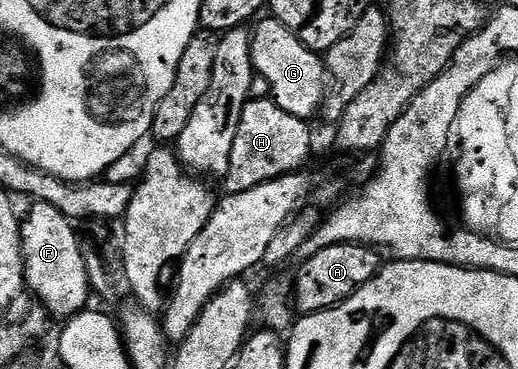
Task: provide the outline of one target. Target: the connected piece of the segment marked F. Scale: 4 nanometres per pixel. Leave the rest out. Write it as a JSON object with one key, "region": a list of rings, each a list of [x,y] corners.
{"region":[[[33,203],[28,217],[20,220],[20,245],[24,251],[24,279],[29,293],[36,292],[39,303],[51,317],[67,321],[89,307],[88,296],[93,295],[92,286],[88,281],[86,261],[81,248],[82,240],[76,237],[77,225],[69,220],[66,214],[51,204]]]}

